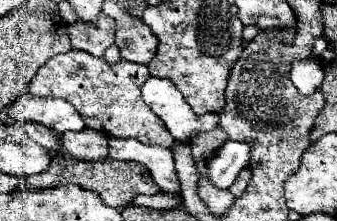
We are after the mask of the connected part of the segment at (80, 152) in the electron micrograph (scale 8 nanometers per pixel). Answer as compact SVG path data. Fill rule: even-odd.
M88 127L78 133L66 131L62 135L62 147L80 161L102 161L108 157L108 137Z

